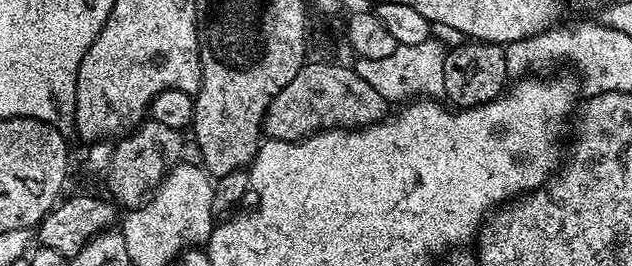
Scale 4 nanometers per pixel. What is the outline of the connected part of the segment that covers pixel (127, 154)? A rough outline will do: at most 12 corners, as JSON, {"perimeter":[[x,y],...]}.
{"perimeter":[[148,119],[112,147],[110,199],[138,208],[183,156],[176,129]]}

